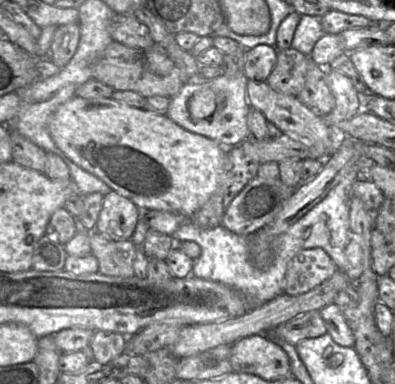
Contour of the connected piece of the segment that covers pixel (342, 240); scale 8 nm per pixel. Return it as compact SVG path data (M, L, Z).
M353 168L318 204L315 205L318 209L322 210L322 221L326 219L326 214L329 215L325 223L328 230L328 242L324 247L310 246L310 248L322 248L331 257L337 269L344 272L346 272L346 268L348 267L345 248L350 238L349 201L351 198L351 187L359 177L362 177L359 176L359 168Z

